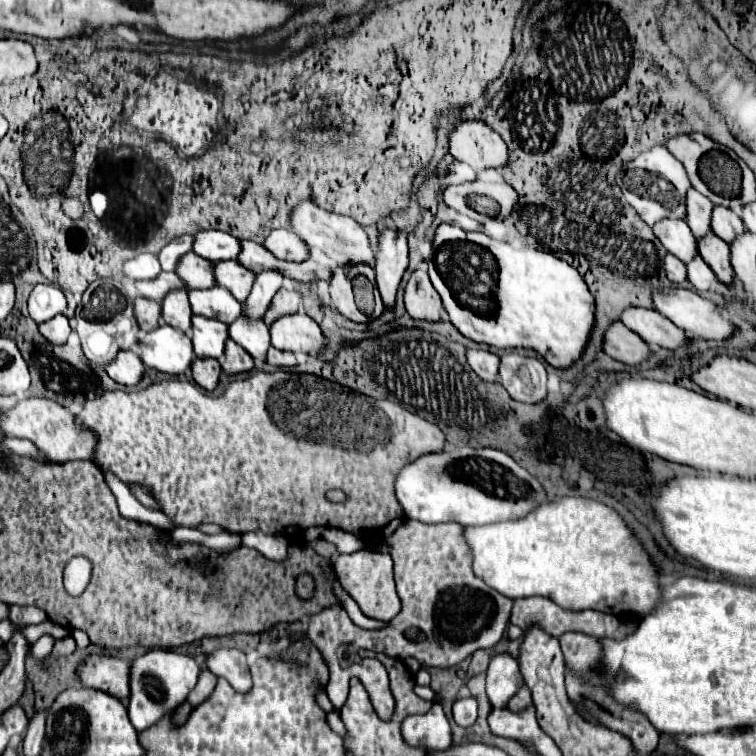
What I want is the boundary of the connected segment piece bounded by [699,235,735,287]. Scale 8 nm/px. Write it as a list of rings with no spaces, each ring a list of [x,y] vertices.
[[[709,235],[699,239],[699,255],[705,259],[705,263],[713,269],[713,273],[719,277],[719,281],[727,287],[733,285],[735,273],[731,267],[729,257],[729,245],[721,241],[717,235]]]

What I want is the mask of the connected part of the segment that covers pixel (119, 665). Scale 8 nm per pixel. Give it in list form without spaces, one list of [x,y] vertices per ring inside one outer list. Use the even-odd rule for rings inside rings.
[[[93,653],[79,663],[75,673],[83,687],[105,691],[117,699],[129,697],[129,663],[121,657]]]

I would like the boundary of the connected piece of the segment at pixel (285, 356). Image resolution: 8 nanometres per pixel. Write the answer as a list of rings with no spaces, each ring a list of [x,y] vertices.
[[[271,347],[269,353],[267,353],[267,363],[273,365],[273,367],[295,367],[297,359],[289,351],[279,351],[279,349]]]

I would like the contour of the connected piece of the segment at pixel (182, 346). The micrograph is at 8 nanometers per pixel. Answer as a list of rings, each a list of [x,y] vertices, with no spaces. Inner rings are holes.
[[[165,323],[149,333],[141,331],[141,345],[137,347],[137,353],[147,367],[167,375],[183,375],[195,361],[191,339]]]

